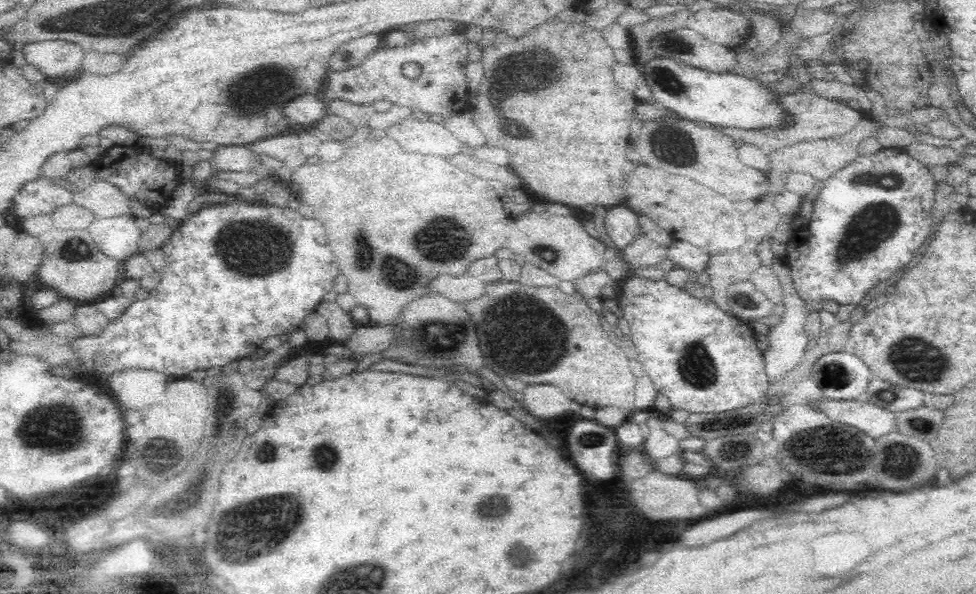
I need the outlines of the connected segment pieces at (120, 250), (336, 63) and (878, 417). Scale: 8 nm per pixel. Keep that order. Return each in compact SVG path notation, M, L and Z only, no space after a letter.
M130 214L98 218L90 224L90 232L102 252L122 263L139 250L141 233L136 225L136 218Z
M381 31L344 40L329 60L330 70L342 72L362 64L366 56L385 45L384 37L385 33Z
M828 402L822 404L834 420L841 420L848 425L858 427L873 439L884 436L896 430L898 419L896 412L888 410L885 405L872 402Z

